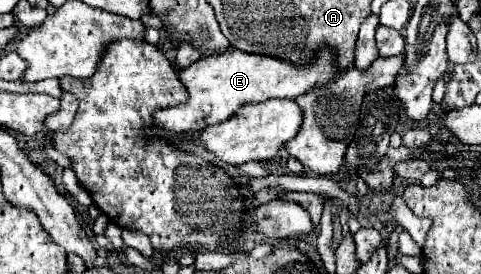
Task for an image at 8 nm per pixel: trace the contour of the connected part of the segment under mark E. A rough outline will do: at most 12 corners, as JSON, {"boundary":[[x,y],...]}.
{"boundary":[[229,49],[179,71],[187,101],[155,111],[191,133],[245,103],[293,99],[337,73],[335,53],[305,67]]}

